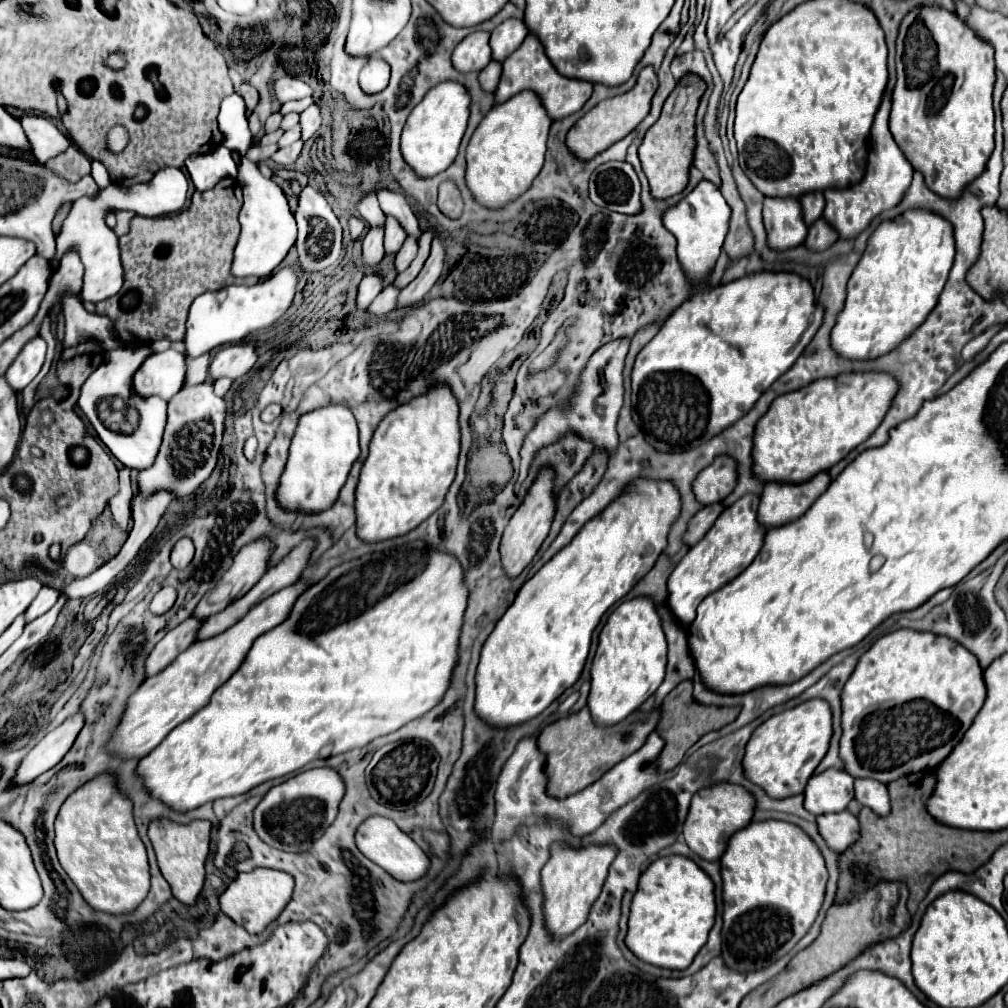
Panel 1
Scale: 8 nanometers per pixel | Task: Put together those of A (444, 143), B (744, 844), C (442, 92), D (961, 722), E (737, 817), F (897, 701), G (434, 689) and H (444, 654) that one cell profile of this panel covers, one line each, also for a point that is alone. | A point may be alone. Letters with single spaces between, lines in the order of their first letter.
A C
B
D F
E
G H

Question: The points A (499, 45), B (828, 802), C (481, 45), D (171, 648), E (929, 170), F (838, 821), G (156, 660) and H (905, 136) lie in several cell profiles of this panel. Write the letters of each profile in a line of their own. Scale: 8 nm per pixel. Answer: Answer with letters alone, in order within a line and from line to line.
A
B
C
D G
E H
F

